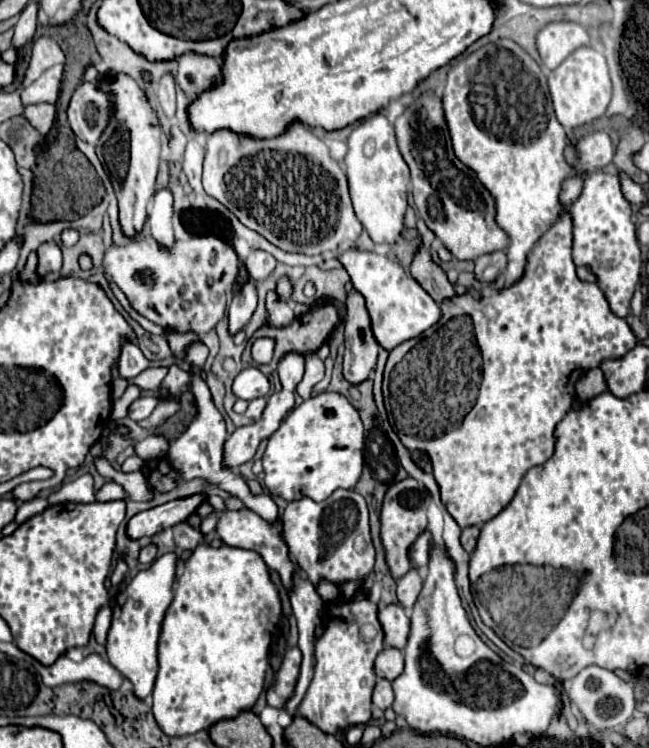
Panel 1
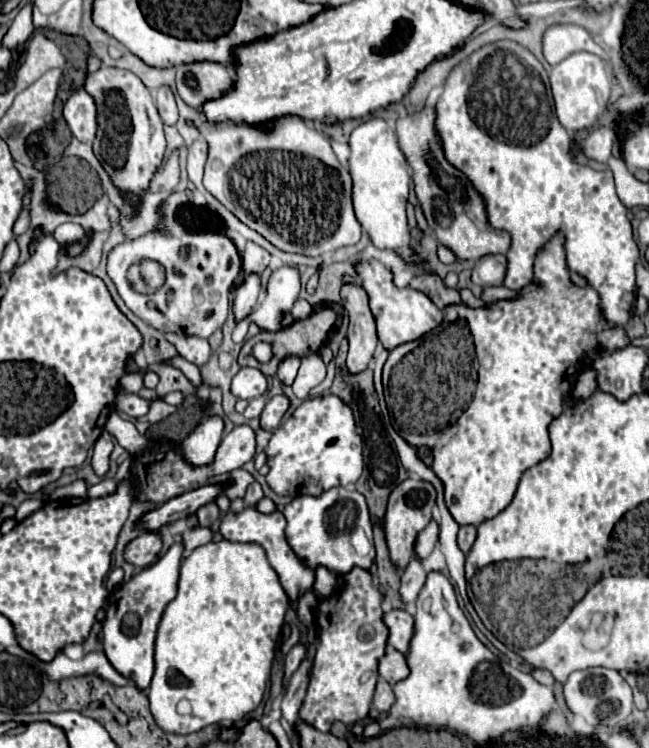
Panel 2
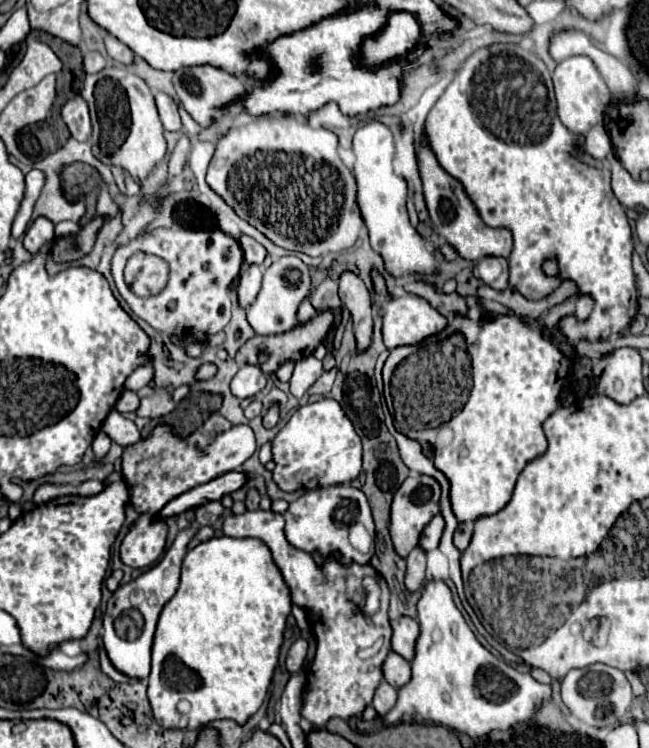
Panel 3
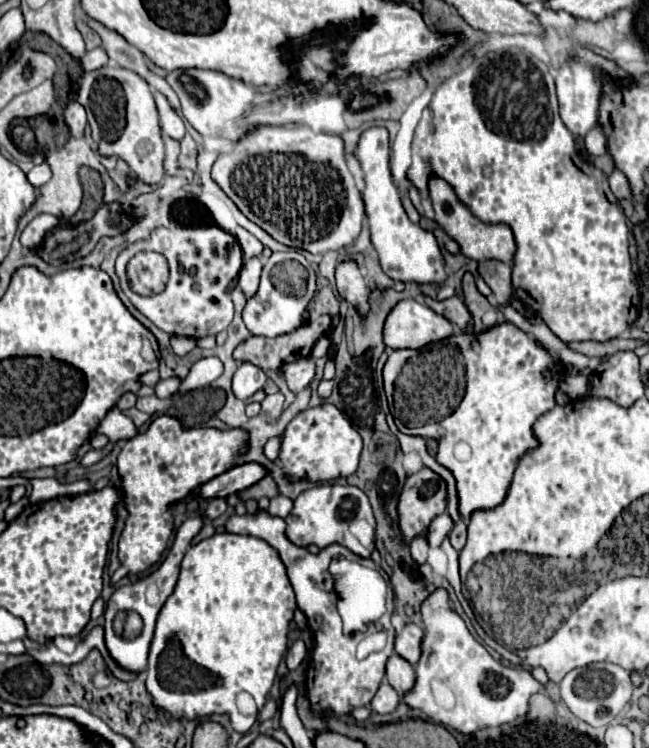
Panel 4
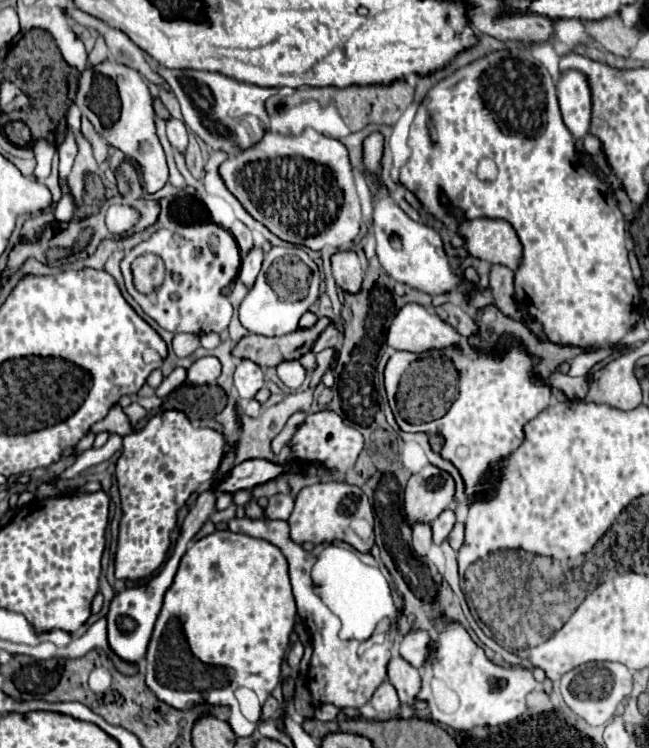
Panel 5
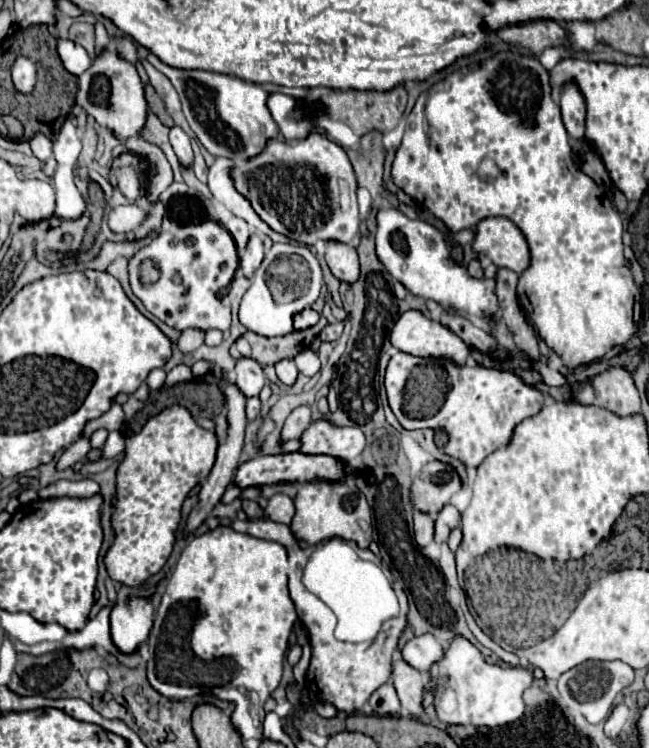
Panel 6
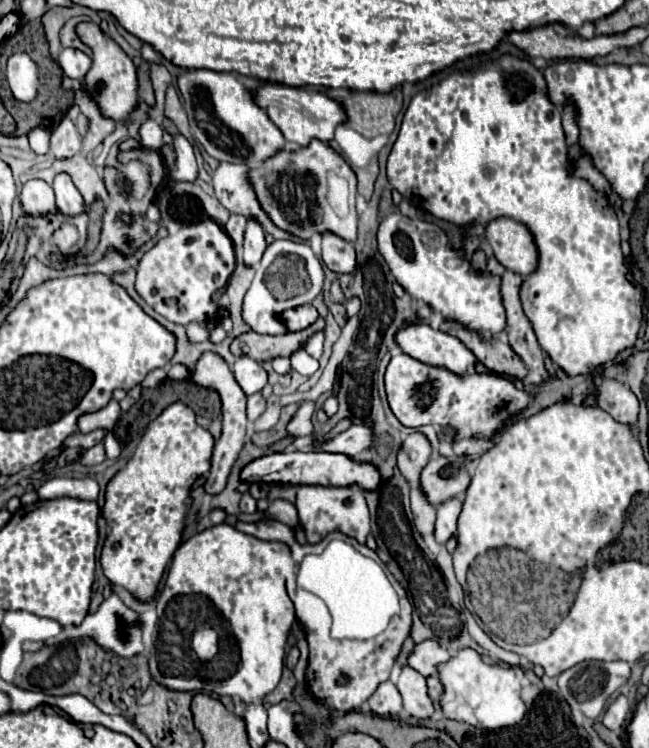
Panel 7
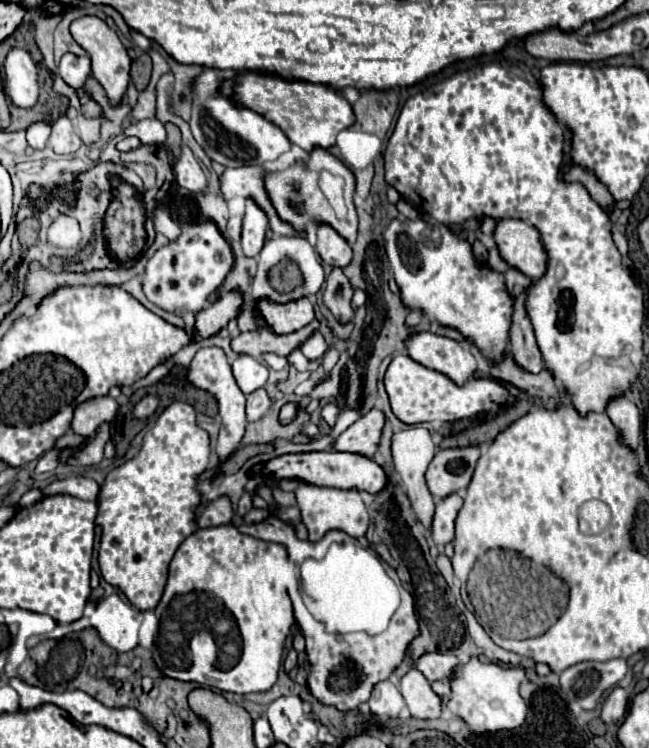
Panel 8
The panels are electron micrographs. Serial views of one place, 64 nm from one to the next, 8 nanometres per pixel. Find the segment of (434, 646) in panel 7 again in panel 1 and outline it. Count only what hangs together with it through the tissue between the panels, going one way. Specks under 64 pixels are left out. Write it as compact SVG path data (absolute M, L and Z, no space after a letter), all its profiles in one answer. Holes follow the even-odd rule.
M388 604L378 610L378 620L384 630L384 642L402 650L406 646L410 630L410 620L404 614L404 608L400 604Z

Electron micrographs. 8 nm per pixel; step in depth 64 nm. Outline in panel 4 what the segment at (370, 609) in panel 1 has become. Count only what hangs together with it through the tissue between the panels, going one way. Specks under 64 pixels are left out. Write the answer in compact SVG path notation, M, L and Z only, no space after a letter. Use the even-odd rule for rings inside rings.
M258 510L256 514L244 514L244 516L234 514L226 520L224 528L230 534L248 534L248 536L266 540L280 554L282 564L286 566L290 584L296 594L296 604L306 614L308 624L312 624L314 640L316 640L316 648L314 648L312 662L310 662L310 676L308 676L308 684L306 684L310 710L316 716L322 716L324 712L344 716L344 714L352 714L354 708L368 706L384 678L384 664L386 664L388 656L392 654L392 638L388 638L388 644L380 652L370 654L364 660L360 660L356 656L360 640L368 638L368 634L366 632L344 634L342 618L338 614L338 596L334 592L336 580L328 570L332 560L338 560L338 558L358 560L358 558L340 544L332 544L332 546L320 550L320 554L310 554L306 548L294 546L284 534L284 530L286 530L284 518L270 516L264 510Z

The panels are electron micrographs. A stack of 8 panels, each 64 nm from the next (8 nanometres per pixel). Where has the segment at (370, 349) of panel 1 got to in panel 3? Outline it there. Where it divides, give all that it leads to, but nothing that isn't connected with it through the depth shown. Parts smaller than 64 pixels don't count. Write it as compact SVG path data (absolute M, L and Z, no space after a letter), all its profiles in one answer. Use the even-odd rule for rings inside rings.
M344 272L340 276L340 300L352 314L352 324L354 324L354 336L356 336L356 352L366 352L368 344L372 342L372 328L374 328L374 318L372 318L372 308L370 308L370 292L364 286L364 282L352 274Z

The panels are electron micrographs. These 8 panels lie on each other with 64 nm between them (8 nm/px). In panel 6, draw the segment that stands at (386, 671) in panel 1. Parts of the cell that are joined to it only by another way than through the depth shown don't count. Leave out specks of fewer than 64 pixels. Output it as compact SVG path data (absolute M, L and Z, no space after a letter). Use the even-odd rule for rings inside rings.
M400 654L394 656L392 668L392 684L398 692L398 698L406 710L414 716L422 714L422 690L424 690L424 674L412 668Z

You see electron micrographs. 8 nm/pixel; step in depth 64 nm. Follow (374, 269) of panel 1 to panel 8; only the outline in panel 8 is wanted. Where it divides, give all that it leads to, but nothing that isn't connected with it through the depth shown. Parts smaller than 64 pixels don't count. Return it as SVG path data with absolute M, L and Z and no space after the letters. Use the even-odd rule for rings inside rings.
M416 332L410 334L404 344L412 360L446 374L456 384L464 384L476 370L474 352L470 348L462 348L460 342L452 338L438 336L434 332Z

